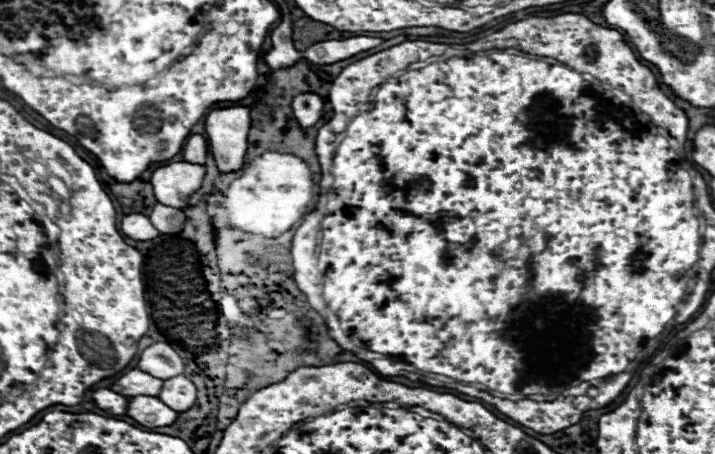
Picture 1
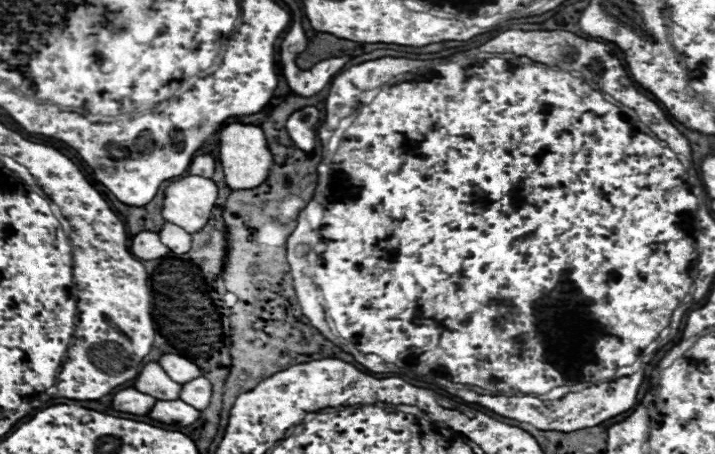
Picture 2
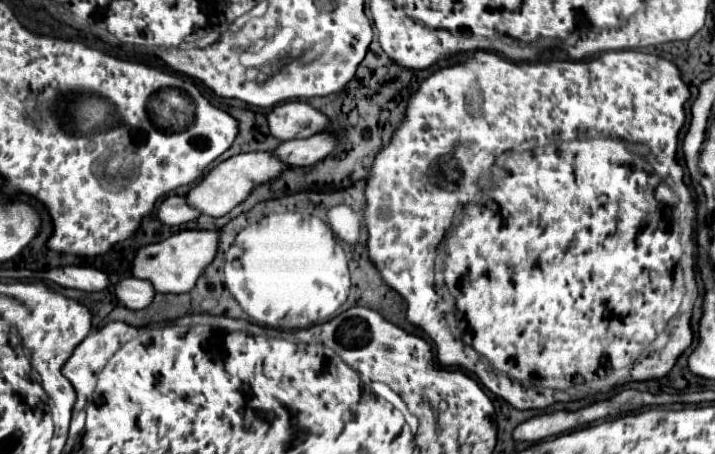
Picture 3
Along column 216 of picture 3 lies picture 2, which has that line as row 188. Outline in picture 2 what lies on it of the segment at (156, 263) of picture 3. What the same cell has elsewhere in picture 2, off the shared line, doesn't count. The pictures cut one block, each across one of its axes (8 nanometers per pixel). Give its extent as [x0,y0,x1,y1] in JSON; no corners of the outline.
[220,122,272,190]

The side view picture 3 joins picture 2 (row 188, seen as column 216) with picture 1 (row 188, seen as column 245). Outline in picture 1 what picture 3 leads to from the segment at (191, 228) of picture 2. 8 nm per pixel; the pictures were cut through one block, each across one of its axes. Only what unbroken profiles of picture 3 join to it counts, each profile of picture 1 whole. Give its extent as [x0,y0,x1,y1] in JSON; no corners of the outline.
[152,162,206,210]

